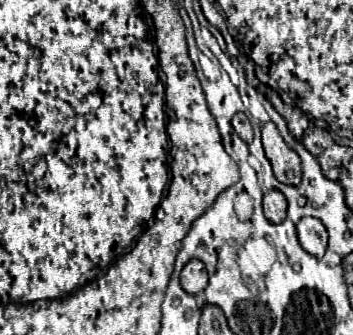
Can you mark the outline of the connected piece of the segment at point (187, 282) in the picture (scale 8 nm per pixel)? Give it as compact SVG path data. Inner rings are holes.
M196 259L188 261L180 273L180 285L190 295L198 295L200 291L204 291L204 287L208 285L208 273L204 263Z

